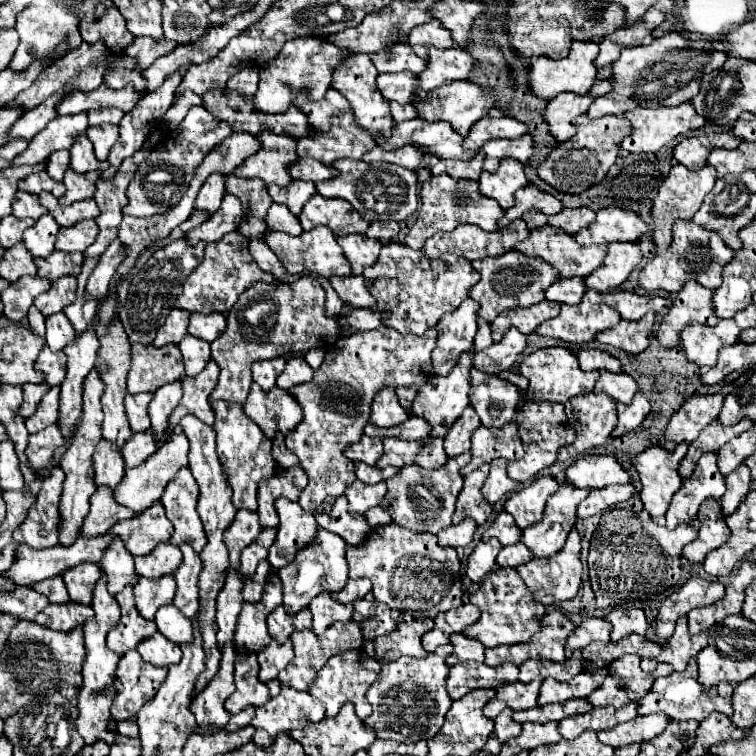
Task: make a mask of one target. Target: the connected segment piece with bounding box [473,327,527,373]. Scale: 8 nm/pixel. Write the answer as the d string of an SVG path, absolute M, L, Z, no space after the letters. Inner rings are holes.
M513 327L505 333L505 337L499 343L493 343L489 349L475 353L473 361L477 369L483 369L487 373L499 373L509 369L515 363L515 359L525 351L525 347L527 337Z

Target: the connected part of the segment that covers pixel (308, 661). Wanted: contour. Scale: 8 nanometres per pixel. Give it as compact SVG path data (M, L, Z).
M349 621L349 623L337 623L333 627L329 627L323 635L315 635L311 629L305 631L297 631L291 635L293 641L293 649L295 649L295 659L289 663L289 667L285 671L281 671L277 675L277 679L283 685L295 687L299 691L309 691L309 685L313 683L315 675L321 671L321 667L327 663L327 659L331 655L339 655L351 649L361 649L363 645L363 627L357 621Z

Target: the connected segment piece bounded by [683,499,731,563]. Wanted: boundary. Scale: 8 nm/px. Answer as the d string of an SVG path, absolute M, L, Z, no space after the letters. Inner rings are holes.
M705 499L699 507L697 519L701 523L699 537L683 549L683 557L687 557L691 563L703 563L709 551L721 547L731 537L731 529L725 523L725 515L717 499Z

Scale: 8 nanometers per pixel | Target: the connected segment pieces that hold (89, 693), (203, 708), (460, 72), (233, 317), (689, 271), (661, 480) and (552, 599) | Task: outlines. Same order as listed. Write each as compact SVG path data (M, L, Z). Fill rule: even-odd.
M101 571L101 579L99 579L97 585L95 585L91 607L95 609L95 617L89 619L89 621L83 625L83 633L85 633L83 689L81 689L79 697L77 697L77 699L79 699L79 703L77 703L79 719L75 721L75 725L77 725L77 731L81 733L81 737L85 739L87 745L95 743L97 739L103 739L103 741L107 741L107 743L111 745L111 743L115 741L115 735L117 735L115 719L113 719L111 713L109 713L109 707L111 707L111 701L113 701L113 697L115 697L115 691L107 691L107 685L113 685L113 681L115 681L115 669L117 669L119 655L107 649L107 645L105 645L105 635L117 625L119 615L121 615L121 609L117 607L115 597L107 591L107 583L105 583L105 573L103 573L103 571Z
M233 643L225 645L221 667L217 675L213 677L213 683L201 691L201 695L191 701L191 713L197 719L197 725L201 729L219 731L227 725L231 713L225 709L225 699L235 691L233 687L233 665L235 665L235 647Z
M449 47L445 51L433 49L429 51L427 63L429 67L425 73L419 75L419 87L423 91L433 91L445 83L451 83L453 79L467 79L475 69L473 57L461 47Z
M303 275L295 283L265 283L257 281L249 289L241 293L237 299L235 307L227 313L227 329L211 343L211 355L221 367L219 375L219 385L211 393L211 403L213 401L227 401L227 403L239 403L243 405L249 387L253 380L251 377L251 365L261 359L275 359L275 357L287 357L287 355L297 355L297 353L307 353L309 349L329 349L339 337L343 335L343 327L337 319L331 319L325 315L325 291L321 283L315 277Z
M677 219L673 223L673 243L659 251L639 273L639 285L645 291L657 291L665 289L667 293L679 291L687 281L703 283L709 289L717 289L721 285L721 273L723 267L733 259L733 249L725 245L725 241L719 237L717 231L705 229L703 225L697 225L693 219Z
M653 445L639 453L633 461L643 483L641 501L653 519L665 515L673 493L683 483L679 475L679 461L685 455L683 449L687 451L685 445L677 447L675 451L667 451L661 445Z
M573 529L567 535L565 547L557 555L535 557L529 563L523 563L521 567L517 567L517 573L521 575L521 579L525 581L525 585L533 593L533 599L537 599L543 605L561 603L565 599L575 597L581 587L581 559L579 559L579 555L581 555L581 539L579 539L577 529Z

